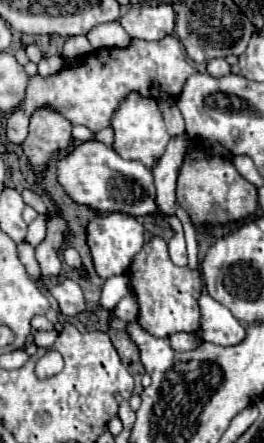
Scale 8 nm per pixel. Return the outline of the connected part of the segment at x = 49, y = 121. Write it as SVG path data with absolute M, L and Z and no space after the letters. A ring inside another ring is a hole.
M39 107L31 115L29 121L29 135L21 143L25 155L29 157L35 169L41 169L45 161L65 149L71 143L71 123L63 119L51 107Z

